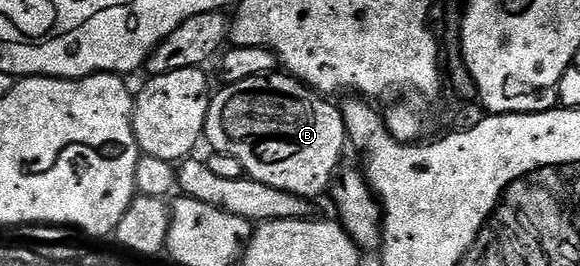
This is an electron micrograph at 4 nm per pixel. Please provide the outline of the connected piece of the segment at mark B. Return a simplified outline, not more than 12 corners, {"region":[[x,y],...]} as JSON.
{"region":[[287,73],[211,96],[203,138],[244,175],[319,200],[344,112]]}

